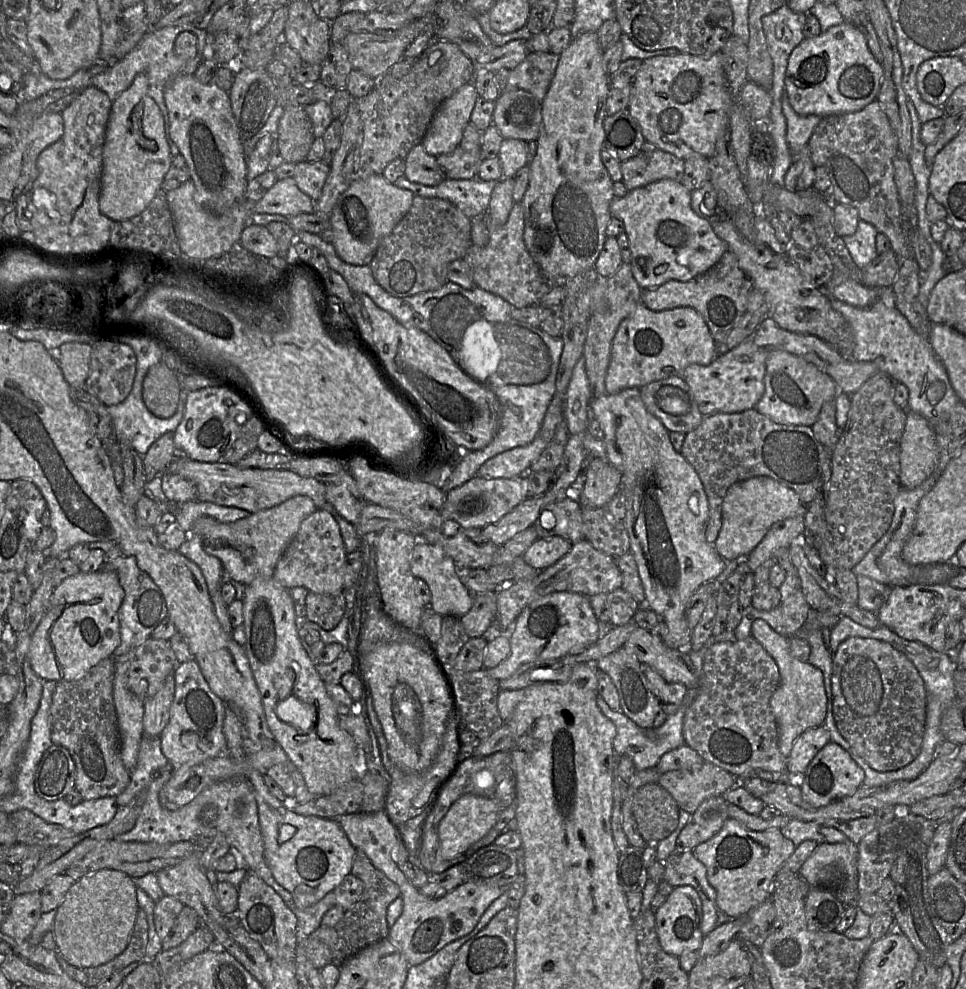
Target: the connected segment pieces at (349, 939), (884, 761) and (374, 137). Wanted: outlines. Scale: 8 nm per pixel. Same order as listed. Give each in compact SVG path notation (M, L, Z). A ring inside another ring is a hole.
M356 850L351 873L364 884L360 899L345 910L343 918L332 927L319 926L310 936L325 943L332 954L331 963L340 965L363 948L389 936L386 914L388 906L400 897L400 888L378 870L362 850Z
M850 637L832 654L833 717L841 736L873 770L899 770L918 756L926 723L927 691L913 663L889 643Z
M432 39L430 45L417 57L410 71L400 79L381 77L366 96L352 98L343 118L336 118L342 123L341 143L335 152L330 173L324 184L322 194L316 201L315 212L332 214L339 196L349 186L372 175L380 175L386 166L396 158L404 159L409 151L422 143L432 118L442 102L451 97L461 86L472 82L474 77L473 62L460 48L442 39Z

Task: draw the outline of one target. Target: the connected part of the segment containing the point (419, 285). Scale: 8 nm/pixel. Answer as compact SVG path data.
M415 195L412 206L395 228L385 236L370 263L376 282L396 297L440 289L448 282L448 265L463 259L471 240L472 219L451 202Z

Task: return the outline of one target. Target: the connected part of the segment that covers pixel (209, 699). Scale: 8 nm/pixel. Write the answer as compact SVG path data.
M195 660L178 664L174 673L174 695L168 724L159 736L161 750L174 767L195 765L225 754L223 721L226 703L214 694Z

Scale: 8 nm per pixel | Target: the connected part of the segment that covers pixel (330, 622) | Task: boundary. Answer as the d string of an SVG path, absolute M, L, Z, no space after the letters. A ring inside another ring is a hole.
M309 591L305 601L306 617L326 631L333 630L346 612L344 593L334 595Z

